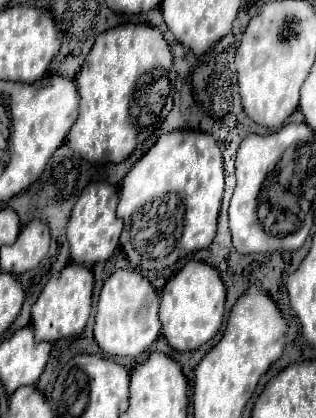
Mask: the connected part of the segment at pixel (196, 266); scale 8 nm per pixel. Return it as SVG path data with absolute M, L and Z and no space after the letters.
M190 260L174 278L170 278L162 290L160 298L160 322L162 334L168 344L176 350L188 352L196 350L208 340L212 340L224 320L226 288L216 268L206 262Z

